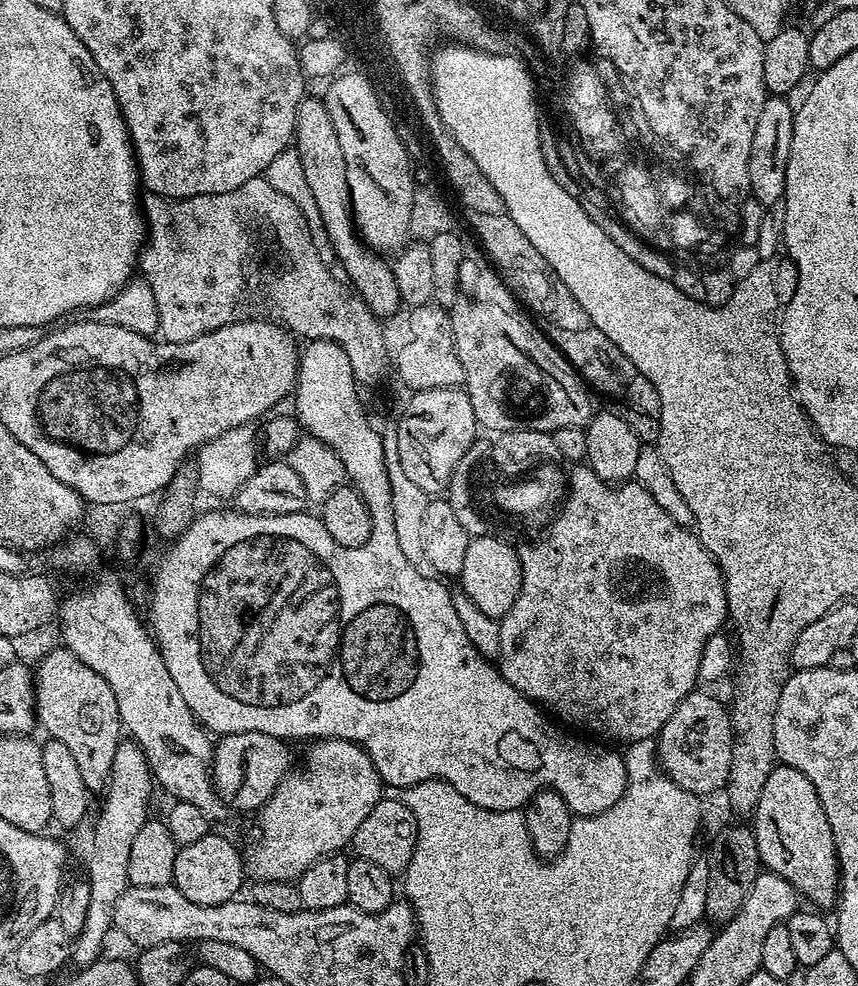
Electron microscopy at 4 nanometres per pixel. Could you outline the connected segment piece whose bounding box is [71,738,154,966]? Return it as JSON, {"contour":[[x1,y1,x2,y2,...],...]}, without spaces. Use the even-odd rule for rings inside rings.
{"contour":[[131,738,121,739,118,750,114,750,114,766,110,778,104,806,96,820,96,829,92,832,92,845,88,848,88,873,86,879,90,886,90,906,86,909,86,926,72,941,71,963,76,966,87,966,101,959,104,939,108,931,113,931,114,910,122,894,130,886,130,845,138,830,149,820,148,807,152,804,154,781,148,759,143,750]]}

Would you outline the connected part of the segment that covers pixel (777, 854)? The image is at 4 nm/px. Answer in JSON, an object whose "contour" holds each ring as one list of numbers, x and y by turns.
{"contour":[[777,766,770,778,766,778,766,787,754,813,755,820,761,865,781,876,803,899,805,896,812,903,809,905,820,910,831,909,838,900,840,863,836,861,834,834,815,786,798,770]]}

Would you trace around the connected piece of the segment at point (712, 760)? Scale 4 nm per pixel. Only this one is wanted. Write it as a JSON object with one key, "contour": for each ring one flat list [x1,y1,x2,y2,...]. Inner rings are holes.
{"contour":[[693,690,666,718,656,741,656,758,661,773,669,776,682,790,704,798,707,792,725,787,732,761,732,718,729,709,708,692]]}

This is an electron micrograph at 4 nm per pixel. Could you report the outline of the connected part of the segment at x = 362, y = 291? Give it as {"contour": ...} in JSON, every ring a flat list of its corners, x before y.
{"contour":[[305,98,300,101,296,115,294,152,295,148,296,156,300,159,300,172,304,175,304,184,312,191,316,212,324,223,324,232,328,235,341,266,344,267,343,275,347,283,376,317,386,318,398,310,401,311,400,295,394,282,391,263,364,243,356,227,352,215,352,195,348,193,346,158,342,158,342,142,338,142,338,130,334,130,334,122,323,99]]}

